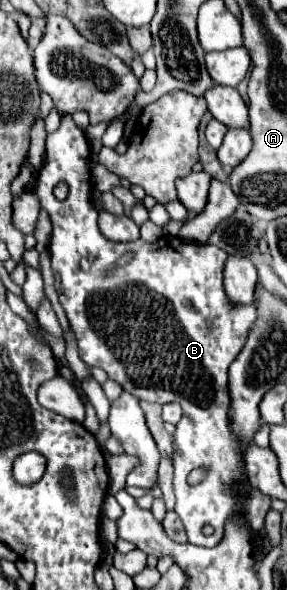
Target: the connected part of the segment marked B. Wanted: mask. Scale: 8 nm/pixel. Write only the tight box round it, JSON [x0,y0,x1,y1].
[33,115,271,553]

